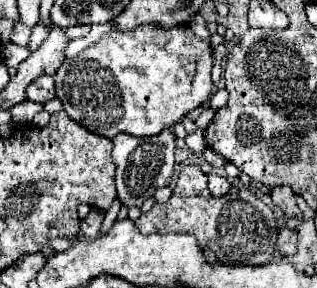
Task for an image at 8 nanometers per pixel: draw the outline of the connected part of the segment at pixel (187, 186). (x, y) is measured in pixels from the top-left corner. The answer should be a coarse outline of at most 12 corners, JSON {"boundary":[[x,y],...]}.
{"boundary":[[187,165],[135,225],[191,233],[223,263],[269,263],[279,225],[247,189]]}

